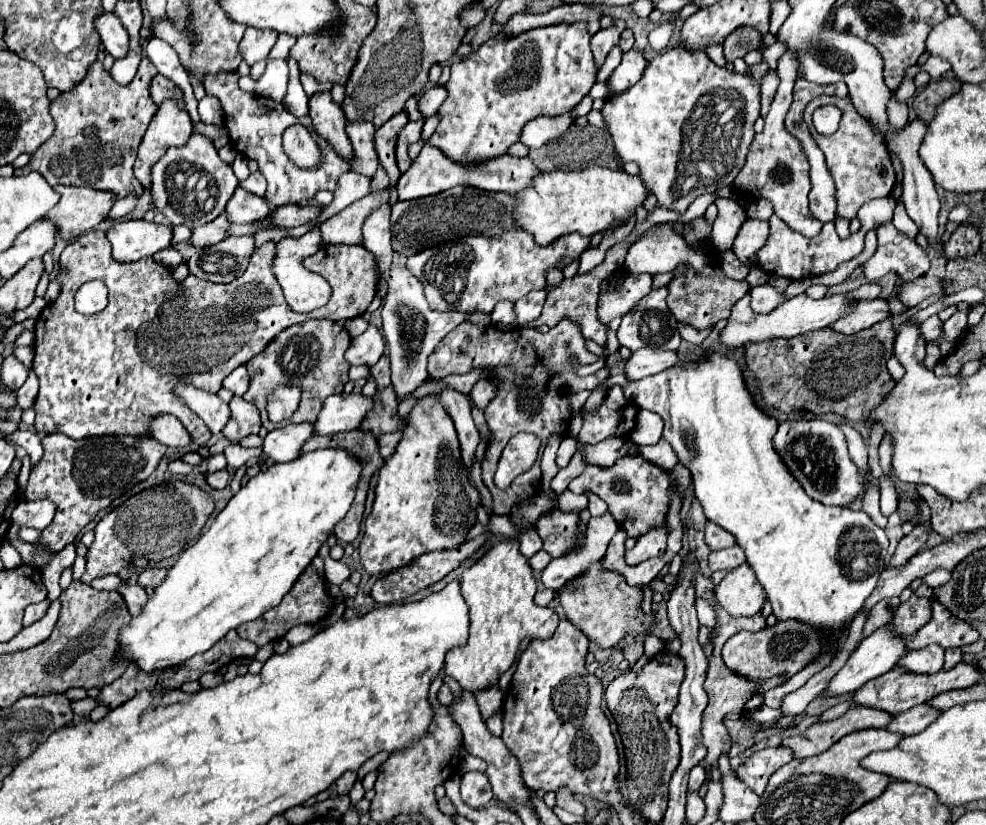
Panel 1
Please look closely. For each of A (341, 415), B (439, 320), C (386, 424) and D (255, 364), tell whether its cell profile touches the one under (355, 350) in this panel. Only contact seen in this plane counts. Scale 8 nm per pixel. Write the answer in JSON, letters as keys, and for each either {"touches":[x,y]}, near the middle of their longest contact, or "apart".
{"A":"apart","B":{"touches":[383,336]},"C":{"touches":[377,360]},"D":{"touches":[345,354]}}

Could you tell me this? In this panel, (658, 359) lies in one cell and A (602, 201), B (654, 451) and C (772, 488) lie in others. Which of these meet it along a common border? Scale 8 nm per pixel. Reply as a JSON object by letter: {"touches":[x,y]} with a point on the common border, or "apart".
{"A":"apart","B":"apart","C":{"touches":[652,374]}}

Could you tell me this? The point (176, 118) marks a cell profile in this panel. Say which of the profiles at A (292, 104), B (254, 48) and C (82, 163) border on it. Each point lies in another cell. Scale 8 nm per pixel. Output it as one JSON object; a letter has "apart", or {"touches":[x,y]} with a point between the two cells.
{"A":"apart","B":"apart","C":{"touches":[137,150]}}

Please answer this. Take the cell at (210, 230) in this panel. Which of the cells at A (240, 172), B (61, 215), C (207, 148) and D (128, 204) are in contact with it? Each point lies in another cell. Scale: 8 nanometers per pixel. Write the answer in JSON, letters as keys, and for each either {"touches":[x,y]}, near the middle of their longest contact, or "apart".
{"A":"apart","B":"apart","C":{"touches":[207,222]},"D":"apart"}

